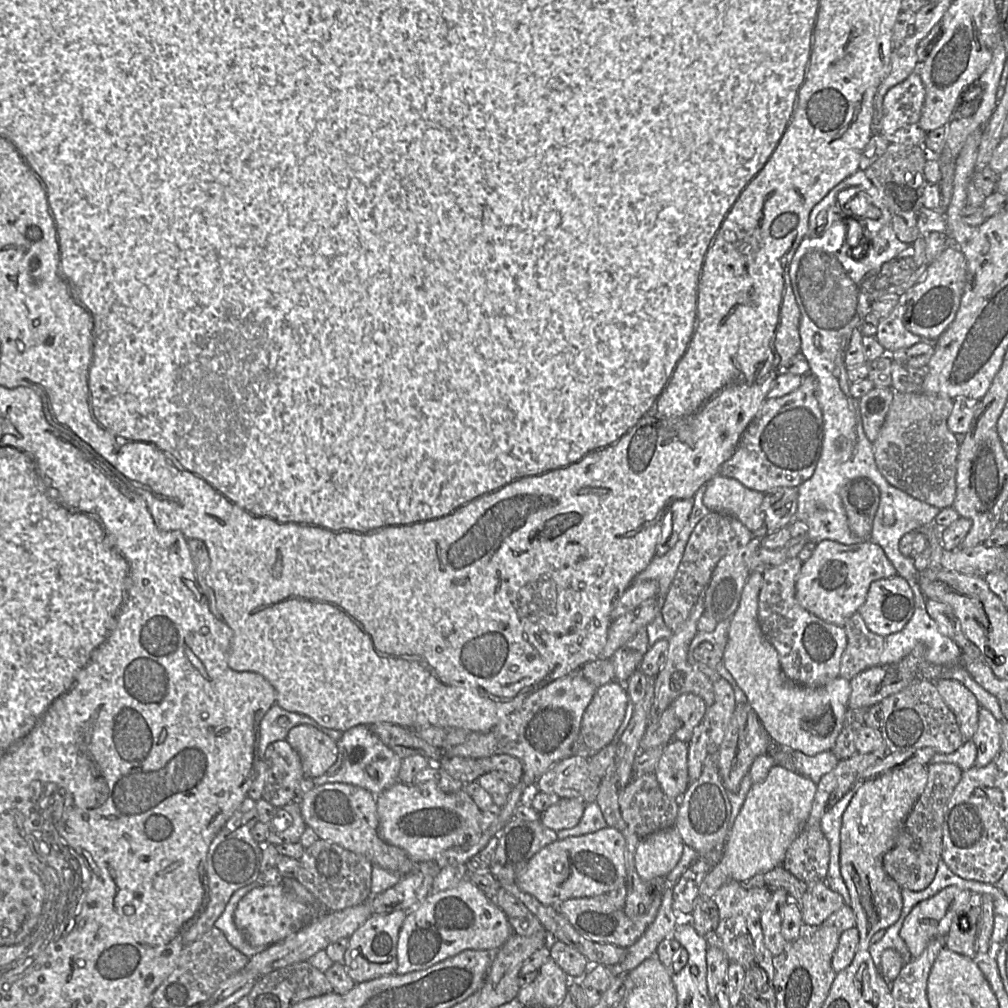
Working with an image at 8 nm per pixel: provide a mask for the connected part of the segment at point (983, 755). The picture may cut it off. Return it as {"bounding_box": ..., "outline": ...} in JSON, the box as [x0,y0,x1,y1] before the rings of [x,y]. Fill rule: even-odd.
{"bounding_box":[971,707,1001,766],"outline":[[[980,707],[978,727],[971,739],[977,747],[975,766],[988,765],[1001,751],[1001,735],[999,722],[992,713]]]}

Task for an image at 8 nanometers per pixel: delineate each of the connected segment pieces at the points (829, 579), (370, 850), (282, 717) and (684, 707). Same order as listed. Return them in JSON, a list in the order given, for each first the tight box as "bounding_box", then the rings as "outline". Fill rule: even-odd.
[{"bounding_box":[796,539,897,627],"outline":[[[870,539],[853,545],[823,540],[816,545],[812,556],[802,564],[796,580],[796,598],[801,607],[811,614],[829,624],[844,627],[852,615],[858,612],[864,604],[871,583],[895,575],[897,575],[897,571],[883,549]]]},{"bounding_box":[299,783,417,877],"outline":[[[326,783],[315,786],[299,801],[302,817],[319,839],[336,843],[366,857],[373,866],[399,873],[403,877],[417,868],[408,854],[385,842],[379,835],[376,797],[370,791],[345,783]]]},{"bounding_box":[259,703,326,747],"outline":[[[275,703],[260,722],[259,747],[268,747],[275,741],[285,740],[289,730],[299,724],[311,725],[324,733],[326,730],[326,727],[321,726],[314,719],[303,714],[287,711]]]},{"bounding_box":[671,693,708,743],"outline":[[[693,693],[681,694],[671,705],[678,718],[675,739],[689,743],[694,728],[704,719],[708,706],[700,696]]]}]

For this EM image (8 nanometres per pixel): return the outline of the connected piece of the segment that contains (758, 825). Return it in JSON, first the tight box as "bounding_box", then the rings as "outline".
{"bounding_box":[699,765,817,898],"outline":[[[780,765],[772,767],[766,779],[755,783],[749,790],[739,814],[736,816],[726,840],[721,861],[715,865],[703,880],[699,895],[713,898],[716,892],[727,882],[736,880],[745,882],[756,874],[765,873],[781,866],[787,849],[803,830],[810,816],[817,785],[810,778]]]}

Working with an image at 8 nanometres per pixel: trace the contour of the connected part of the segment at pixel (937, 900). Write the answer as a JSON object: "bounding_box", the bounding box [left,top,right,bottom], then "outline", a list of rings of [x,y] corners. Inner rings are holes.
{"bounding_box":[900,886,971,959],"outline":[[[950,886],[933,897],[918,903],[911,910],[901,927],[900,936],[904,940],[912,959],[919,958],[931,940],[948,935],[954,917],[968,904],[971,894],[968,890]]]}

